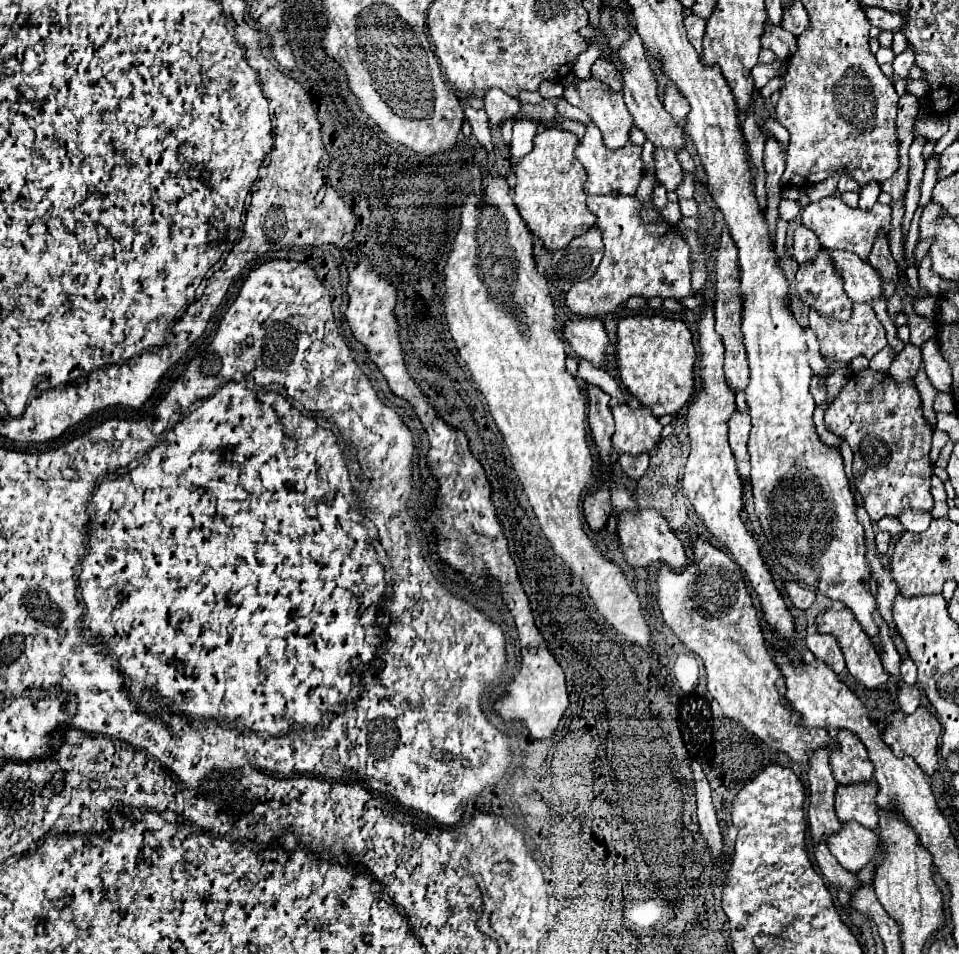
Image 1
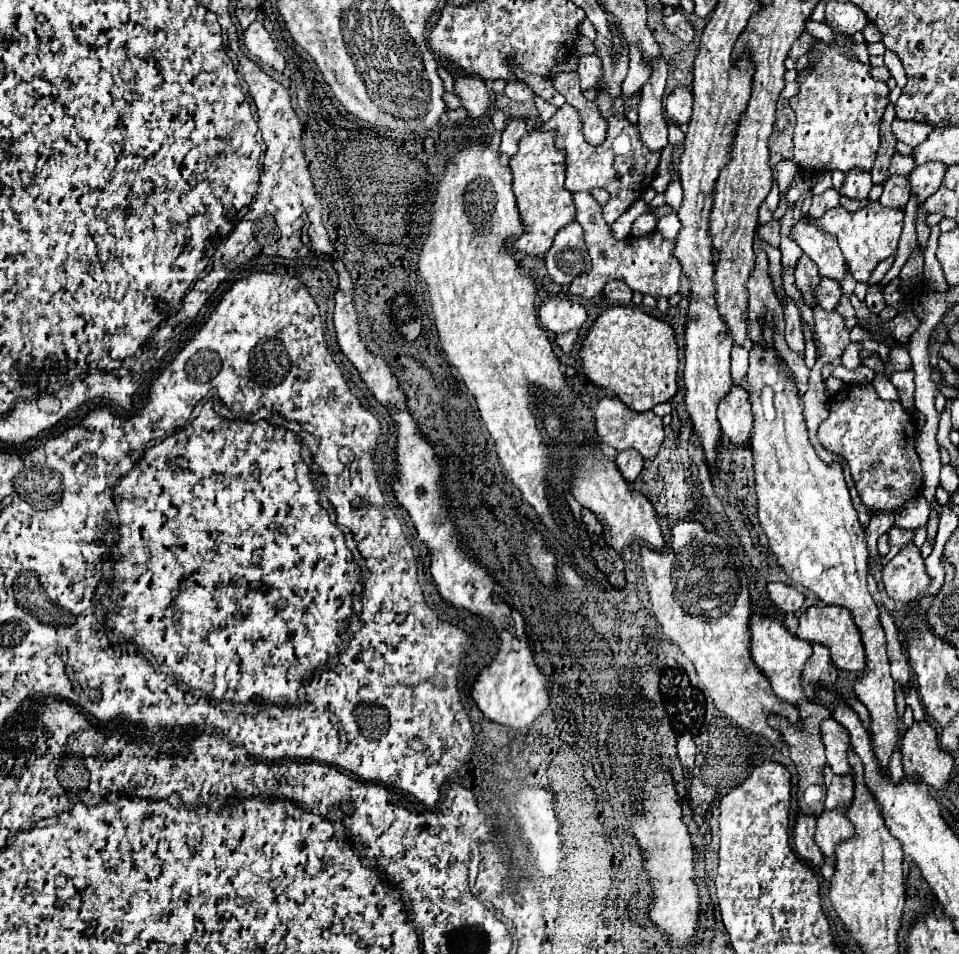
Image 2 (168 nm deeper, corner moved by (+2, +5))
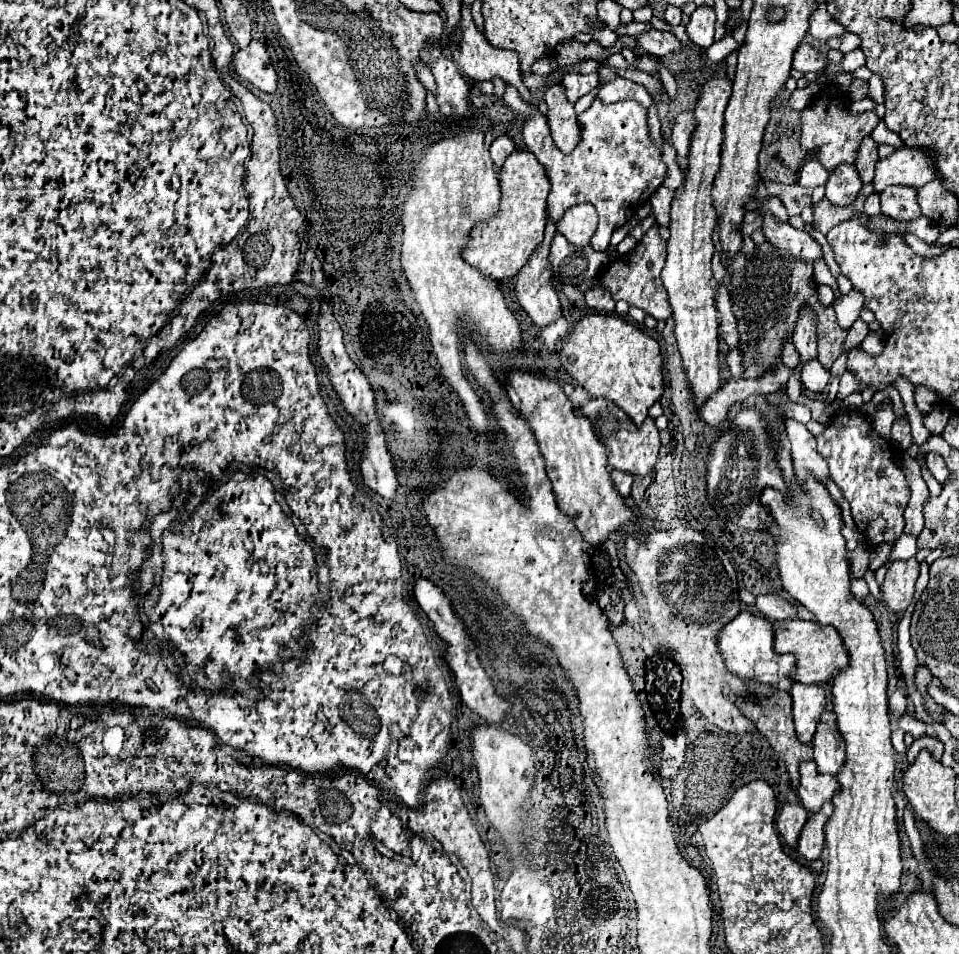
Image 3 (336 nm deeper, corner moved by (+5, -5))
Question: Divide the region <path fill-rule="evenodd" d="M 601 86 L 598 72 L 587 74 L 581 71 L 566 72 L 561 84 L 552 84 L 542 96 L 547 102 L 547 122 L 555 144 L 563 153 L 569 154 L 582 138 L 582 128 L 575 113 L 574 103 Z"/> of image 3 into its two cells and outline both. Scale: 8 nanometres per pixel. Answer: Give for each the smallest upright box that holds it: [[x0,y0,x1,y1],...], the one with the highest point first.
[[561,71,601,104],[542,84,582,154]]

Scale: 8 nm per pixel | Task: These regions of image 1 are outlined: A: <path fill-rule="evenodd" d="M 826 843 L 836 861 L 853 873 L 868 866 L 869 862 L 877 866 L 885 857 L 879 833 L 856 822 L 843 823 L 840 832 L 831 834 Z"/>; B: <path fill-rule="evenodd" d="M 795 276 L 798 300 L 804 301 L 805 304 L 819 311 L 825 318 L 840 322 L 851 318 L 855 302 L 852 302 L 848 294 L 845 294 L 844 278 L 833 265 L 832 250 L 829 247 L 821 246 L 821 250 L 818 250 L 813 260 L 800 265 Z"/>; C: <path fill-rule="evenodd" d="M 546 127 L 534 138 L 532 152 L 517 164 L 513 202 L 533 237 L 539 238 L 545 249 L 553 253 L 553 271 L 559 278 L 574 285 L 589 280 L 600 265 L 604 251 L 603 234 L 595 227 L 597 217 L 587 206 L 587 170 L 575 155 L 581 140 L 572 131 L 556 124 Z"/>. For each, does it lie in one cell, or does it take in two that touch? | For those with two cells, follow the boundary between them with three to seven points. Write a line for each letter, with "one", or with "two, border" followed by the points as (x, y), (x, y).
A: one
B: one
C: two, border (594, 227), (590, 227), (577, 234), (564, 247), (552, 252)

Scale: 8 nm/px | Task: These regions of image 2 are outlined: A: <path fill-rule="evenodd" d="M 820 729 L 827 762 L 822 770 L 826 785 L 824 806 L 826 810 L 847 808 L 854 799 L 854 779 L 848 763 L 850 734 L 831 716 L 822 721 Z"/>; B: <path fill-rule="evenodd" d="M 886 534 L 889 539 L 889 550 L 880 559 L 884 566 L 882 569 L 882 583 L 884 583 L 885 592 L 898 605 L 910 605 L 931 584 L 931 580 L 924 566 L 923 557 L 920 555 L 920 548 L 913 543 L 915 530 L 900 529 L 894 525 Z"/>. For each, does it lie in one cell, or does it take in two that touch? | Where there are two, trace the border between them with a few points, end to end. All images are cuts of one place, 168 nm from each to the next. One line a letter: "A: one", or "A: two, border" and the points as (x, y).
A: two, border (827, 763), (836, 774), (850, 774)
B: two, border (912, 542), (905, 544), (884, 567)

